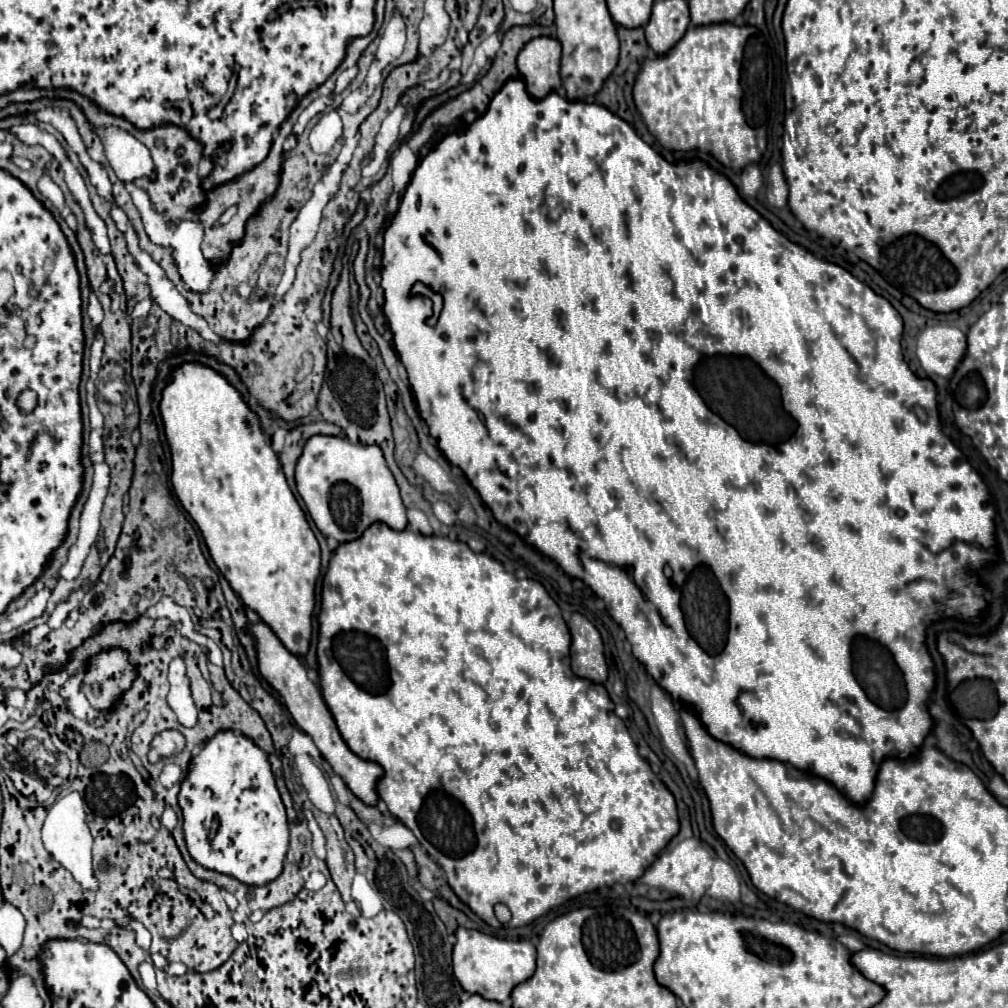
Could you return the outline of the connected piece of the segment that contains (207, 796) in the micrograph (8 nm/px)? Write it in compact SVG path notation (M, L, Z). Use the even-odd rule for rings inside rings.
M220 731L202 747L202 751L192 759L190 771L182 781L178 803L184 813L184 837L188 851L196 863L204 869L212 869L238 879L244 885L266 885L282 873L282 863L288 851L288 819L282 799L278 795L274 775L266 753L258 749L248 737L234 731ZM218 821L220 829L210 841L208 831L212 823Z

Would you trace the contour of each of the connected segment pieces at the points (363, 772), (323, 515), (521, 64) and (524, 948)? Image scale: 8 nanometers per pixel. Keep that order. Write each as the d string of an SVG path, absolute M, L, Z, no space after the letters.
M256 623L250 625L252 635L256 639L256 649L258 649L258 667L260 673L264 675L264 679L284 697L286 701L286 709L290 711L292 719L296 721L296 725L306 731L312 741L316 743L316 747L320 749L322 757L332 765L332 769L344 779L344 783L348 785L348 789L352 793L356 793L356 797L360 797L360 801L368 801L368 805L378 805L378 793L376 793L376 781L380 781L380 777L384 775L384 769L380 769L380 765L372 763L372 761L364 761L360 759L356 753L350 751L350 747L346 745L346 741L342 739L336 721L330 713L330 709L326 707L318 687L308 679L306 675L306 667L302 665L302 661L292 655L282 641L270 631L268 625L264 623Z
M324 435L308 439L296 465L296 487L318 531L338 543L360 539L372 523L386 523L396 531L408 527L398 485L376 445L354 445L348 439Z
M538 37L532 39L530 43L524 45L524 49L518 55L518 71L520 77L526 85L526 91L530 93L532 99L544 99L548 93L560 91L562 83L560 83L560 43L552 37Z
M464 927L456 931L456 939L458 941L454 945L454 955L452 955L454 975L462 985L462 989L472 995L476 993L490 1001L508 1003L512 989L518 983L530 979L532 973L536 971L536 947L530 941L498 939Z

